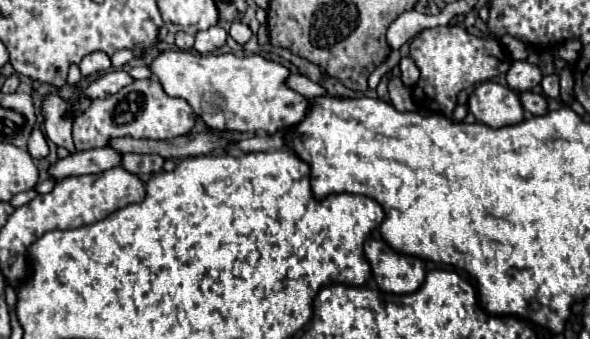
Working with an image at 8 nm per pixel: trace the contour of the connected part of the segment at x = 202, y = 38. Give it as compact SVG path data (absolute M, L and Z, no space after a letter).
M212 26L212 28L196 34L194 50L200 52L200 54L216 52L218 48L222 48L226 44L226 38L228 38L228 34L226 34L226 30L222 26Z

